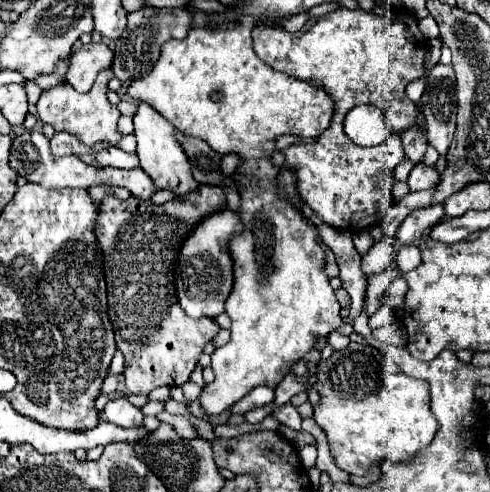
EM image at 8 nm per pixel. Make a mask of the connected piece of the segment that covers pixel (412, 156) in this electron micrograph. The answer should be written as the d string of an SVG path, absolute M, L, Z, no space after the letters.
M417 126L409 128L409 132L403 132L403 148L405 148L405 158L411 162L421 162L427 150L427 138L417 130Z

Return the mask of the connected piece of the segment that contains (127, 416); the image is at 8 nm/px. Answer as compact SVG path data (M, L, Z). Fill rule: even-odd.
M115 398L115 400L109 400L105 410L103 410L103 416L111 422L111 424L117 424L117 426L123 426L123 428L133 428L133 426L141 426L143 422L143 412L139 408L135 408L127 398Z

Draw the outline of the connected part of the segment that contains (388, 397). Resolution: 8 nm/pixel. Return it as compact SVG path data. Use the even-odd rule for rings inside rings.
M351 342L345 350L335 350L329 360L321 360L317 364L315 388L321 400L315 406L313 418L327 436L335 464L347 474L363 476L367 474L371 464L381 462L385 458L395 462L407 460L421 448L427 448L439 428L429 406L429 384L425 384L425 380L405 376L395 368L393 362L389 362L377 348L369 344Z

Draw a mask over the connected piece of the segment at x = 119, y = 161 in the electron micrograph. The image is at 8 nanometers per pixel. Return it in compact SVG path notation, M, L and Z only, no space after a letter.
M109 146L101 152L97 152L97 162L101 166L115 166L115 168L137 168L139 166L139 158L135 154L129 154L129 152L123 152L115 146Z

